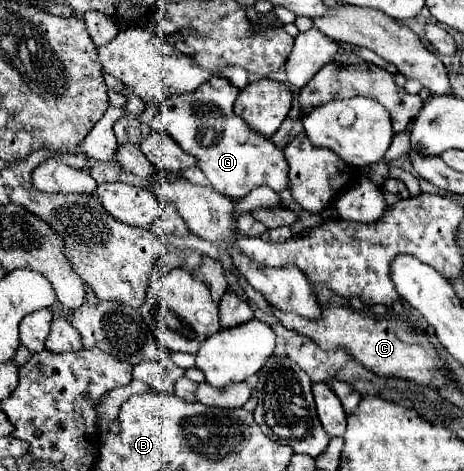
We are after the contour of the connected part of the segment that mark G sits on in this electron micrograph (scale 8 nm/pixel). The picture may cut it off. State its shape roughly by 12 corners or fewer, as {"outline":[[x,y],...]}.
{"outline":[[213,76],[137,116],[211,186],[243,198],[287,188],[283,152],[233,112]]}

